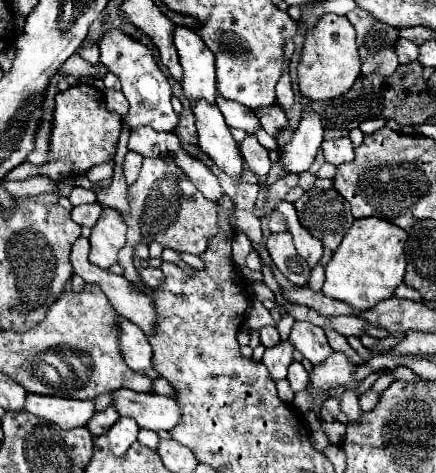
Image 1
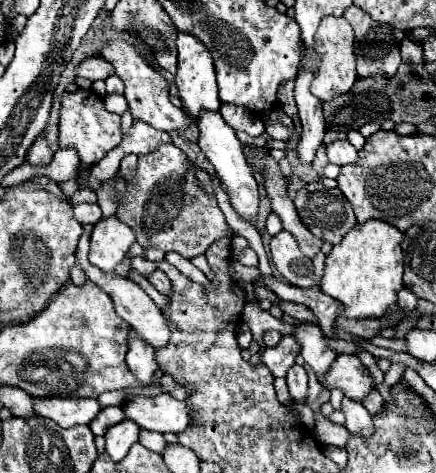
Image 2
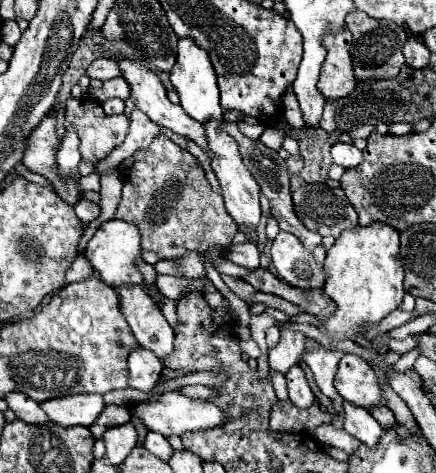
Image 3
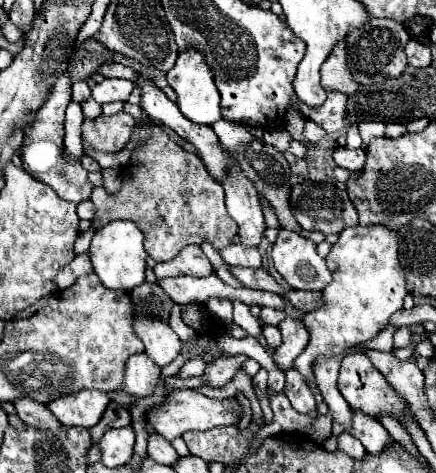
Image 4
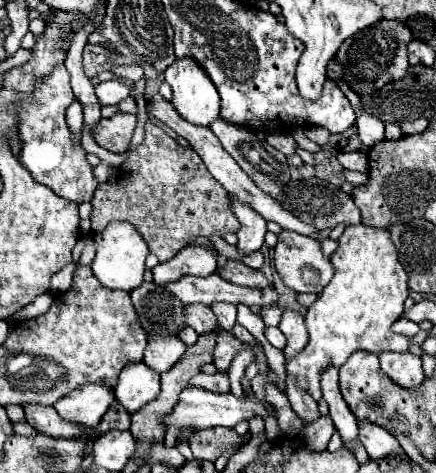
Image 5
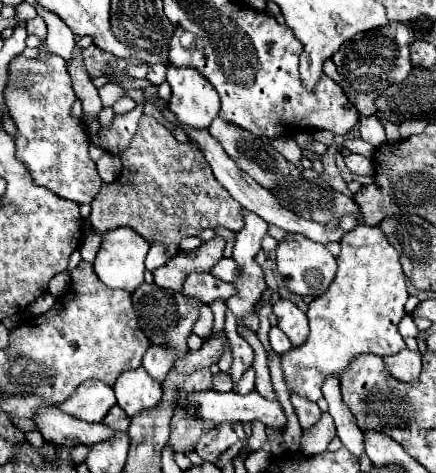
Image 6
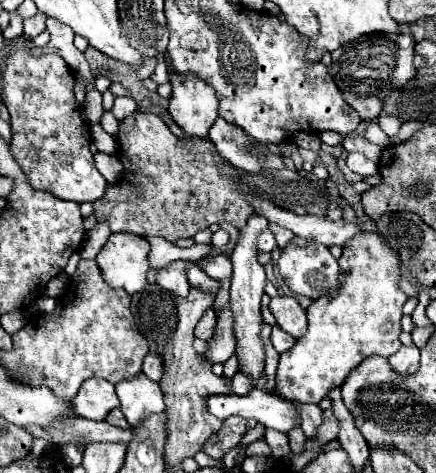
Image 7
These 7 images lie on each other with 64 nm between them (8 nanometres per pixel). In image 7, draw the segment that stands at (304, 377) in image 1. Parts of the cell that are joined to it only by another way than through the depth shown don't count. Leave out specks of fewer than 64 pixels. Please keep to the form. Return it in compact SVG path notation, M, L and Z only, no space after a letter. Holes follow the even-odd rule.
M302 404L300 408L304 408L304 412L300 412L302 416L302 430L308 438L314 438L316 428L322 422L322 410L316 404Z

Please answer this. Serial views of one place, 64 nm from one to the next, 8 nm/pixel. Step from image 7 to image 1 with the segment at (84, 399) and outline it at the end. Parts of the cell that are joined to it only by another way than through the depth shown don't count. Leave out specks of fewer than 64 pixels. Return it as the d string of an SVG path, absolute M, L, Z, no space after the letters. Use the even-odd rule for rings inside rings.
M26 394L26 412L44 418L48 422L58 424L62 430L72 430L78 426L86 426L92 418L94 402L90 400L72 400L60 396L42 396L42 394Z

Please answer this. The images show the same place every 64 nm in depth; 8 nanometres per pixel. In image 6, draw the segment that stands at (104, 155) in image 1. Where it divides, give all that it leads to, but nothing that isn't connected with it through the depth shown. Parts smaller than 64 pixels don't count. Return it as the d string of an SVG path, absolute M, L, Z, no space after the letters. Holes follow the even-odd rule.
M138 104L128 114L116 114L108 128L100 128L102 144L110 154L118 156L120 152L124 152L124 148L128 148L136 128L138 128L138 120L140 120L142 112L143 105Z

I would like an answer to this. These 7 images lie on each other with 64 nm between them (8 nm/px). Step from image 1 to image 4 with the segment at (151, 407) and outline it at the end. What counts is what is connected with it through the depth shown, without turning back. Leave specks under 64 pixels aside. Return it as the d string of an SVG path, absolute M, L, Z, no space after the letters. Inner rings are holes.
M174 390L174 394L168 394L168 400L164 400L164 404L146 410L146 420L152 424L152 428L156 428L158 434L172 442L176 436L182 436L188 430L210 430L216 426L236 424L236 402L212 400L196 390Z

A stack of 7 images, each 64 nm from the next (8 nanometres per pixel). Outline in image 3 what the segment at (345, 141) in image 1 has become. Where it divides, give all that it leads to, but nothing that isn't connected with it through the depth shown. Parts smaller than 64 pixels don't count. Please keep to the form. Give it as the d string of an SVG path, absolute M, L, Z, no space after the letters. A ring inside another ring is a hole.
M336 142L330 150L332 154L332 162L342 166L342 168L354 168L362 162L362 152L352 146L352 144L344 144L344 142Z

